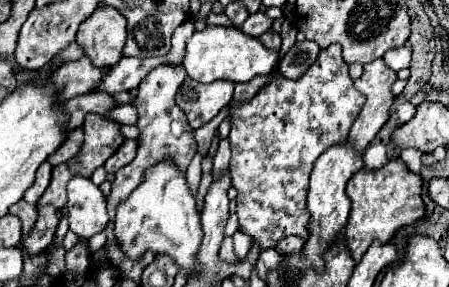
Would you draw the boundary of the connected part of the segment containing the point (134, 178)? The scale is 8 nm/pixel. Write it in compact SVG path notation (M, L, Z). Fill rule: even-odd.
M158 66L154 68L146 80L138 86L138 96L136 96L136 108L140 114L138 128L140 128L140 138L138 138L138 152L136 158L120 168L116 172L116 178L112 182L112 192L108 196L108 210L116 210L116 206L128 198L128 194L138 188L138 184L144 180L146 166L154 166L162 160L174 160L180 172L186 172L190 160L196 154L196 142L194 142L194 130L188 126L186 116L180 112L180 108L174 102L174 96L180 88L180 84L186 78L186 70L182 66Z

